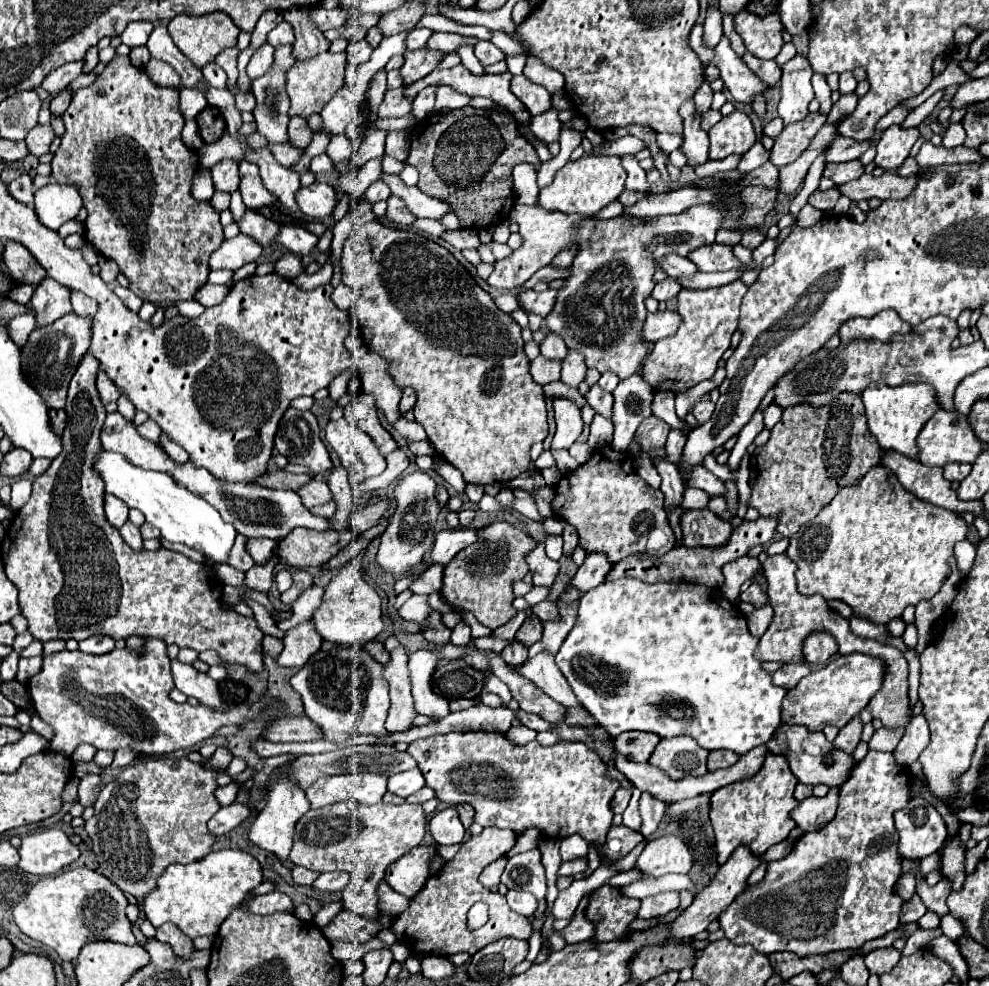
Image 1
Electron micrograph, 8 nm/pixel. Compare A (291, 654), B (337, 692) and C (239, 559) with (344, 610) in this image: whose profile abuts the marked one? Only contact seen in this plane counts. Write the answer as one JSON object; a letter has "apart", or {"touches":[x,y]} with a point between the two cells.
{"A":{"touches":[317,631]},"B":{"touches":[346,646]},"C":"apart"}

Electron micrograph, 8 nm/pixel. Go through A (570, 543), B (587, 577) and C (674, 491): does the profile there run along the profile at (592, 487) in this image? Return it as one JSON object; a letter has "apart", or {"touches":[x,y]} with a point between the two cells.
{"A":{"touches":[575,532]},"B":{"touches":[604,557]},"C":{"touches":[663,500]}}

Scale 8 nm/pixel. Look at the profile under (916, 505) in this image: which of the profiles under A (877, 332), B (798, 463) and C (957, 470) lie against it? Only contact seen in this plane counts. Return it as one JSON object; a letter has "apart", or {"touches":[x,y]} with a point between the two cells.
{"A":"apart","B":{"touches":[833,497]},"C":"apart"}

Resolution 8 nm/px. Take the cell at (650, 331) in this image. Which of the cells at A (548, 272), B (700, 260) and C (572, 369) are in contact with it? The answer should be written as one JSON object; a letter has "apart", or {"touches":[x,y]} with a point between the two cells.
{"A":"apart","B":"apart","C":"apart"}

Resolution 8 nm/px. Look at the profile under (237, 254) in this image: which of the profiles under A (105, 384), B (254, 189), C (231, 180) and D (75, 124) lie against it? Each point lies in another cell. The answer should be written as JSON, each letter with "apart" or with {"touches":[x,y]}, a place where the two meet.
{"A":"apart","B":"apart","C":"apart","D":{"touches":[213,252]}}

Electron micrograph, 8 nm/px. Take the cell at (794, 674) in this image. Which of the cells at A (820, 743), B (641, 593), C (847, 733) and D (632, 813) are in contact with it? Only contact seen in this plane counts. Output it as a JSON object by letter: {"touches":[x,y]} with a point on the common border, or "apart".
{"A":"apart","B":{"touches":[778,685]},"C":"apart","D":"apart"}

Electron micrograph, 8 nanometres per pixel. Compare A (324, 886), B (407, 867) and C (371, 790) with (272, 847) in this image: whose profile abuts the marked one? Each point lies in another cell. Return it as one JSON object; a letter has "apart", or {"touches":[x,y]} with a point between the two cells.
{"A":"apart","B":"apart","C":{"touches":[307,799]}}

